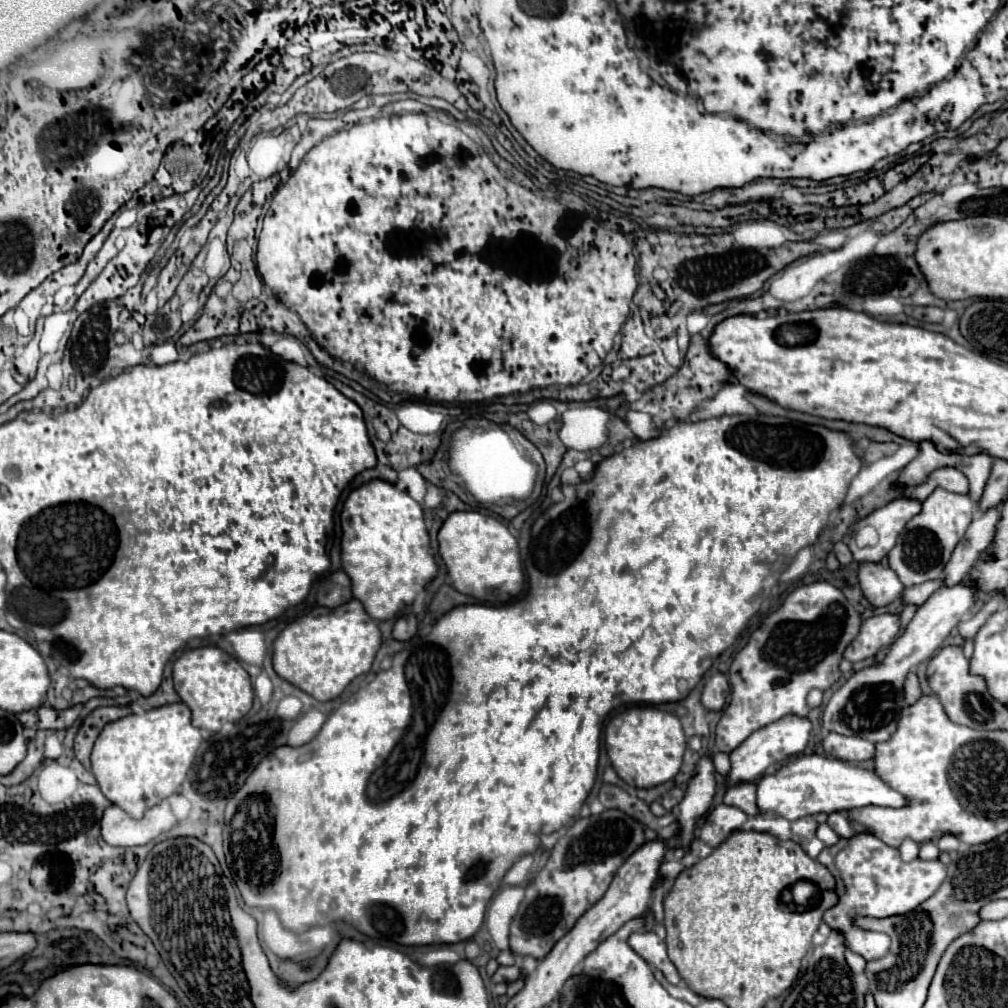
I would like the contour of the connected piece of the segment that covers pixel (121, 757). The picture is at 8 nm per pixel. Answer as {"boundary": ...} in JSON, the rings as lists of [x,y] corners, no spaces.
{"boundary":[[[166,704],[144,714],[128,714],[118,722],[110,722],[98,736],[92,750],[92,772],[102,794],[132,818],[142,818],[144,810],[178,792],[194,754],[202,742],[198,728],[190,724],[186,704]]]}

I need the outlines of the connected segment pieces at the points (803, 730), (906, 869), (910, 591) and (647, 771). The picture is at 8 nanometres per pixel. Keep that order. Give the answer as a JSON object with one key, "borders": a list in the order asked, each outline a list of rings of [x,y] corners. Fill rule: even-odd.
{"borders":[[[[786,716],[774,724],[768,724],[760,730],[756,730],[754,734],[750,734],[750,738],[746,738],[746,742],[742,742],[742,746],[738,746],[738,750],[730,752],[730,772],[726,776],[728,784],[734,786],[738,782],[756,782],[766,770],[768,766],[788,760],[790,756],[800,754],[810,738],[810,728],[812,724],[806,718],[798,718],[798,716]]],[[[856,834],[850,840],[844,840],[840,846],[844,846],[834,858],[832,850],[826,850],[818,856],[822,864],[826,864],[836,880],[836,892],[838,892],[838,904],[824,912],[824,922],[844,934],[846,946],[860,954],[866,960],[882,958],[888,952],[888,936],[882,932],[864,930],[856,924],[852,924],[852,918],[856,916],[868,916],[868,918],[888,918],[896,914],[912,912],[916,906],[920,906],[924,900],[928,900],[944,882],[946,878],[946,866],[940,864],[940,860],[912,860],[902,862],[896,848],[886,846],[882,840],[878,840],[872,834]]],[[[942,578],[938,580],[930,580],[930,582],[924,582],[924,584],[918,584],[918,586],[910,586],[910,588],[904,588],[902,594],[900,594],[900,600],[904,606],[922,606],[940,586],[944,584]]],[[[634,706],[610,718],[604,730],[608,758],[616,774],[636,788],[650,788],[672,780],[682,764],[686,738],[680,720],[674,714],[660,712],[650,706]]]]}

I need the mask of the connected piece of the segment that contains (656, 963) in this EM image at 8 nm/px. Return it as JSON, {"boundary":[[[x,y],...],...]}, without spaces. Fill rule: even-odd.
{"boundary":[[[634,932],[630,936],[630,946],[636,954],[646,958],[648,964],[658,968],[670,984],[680,982],[680,974],[666,954],[666,944],[664,944],[662,938],[658,938],[656,932]]]}

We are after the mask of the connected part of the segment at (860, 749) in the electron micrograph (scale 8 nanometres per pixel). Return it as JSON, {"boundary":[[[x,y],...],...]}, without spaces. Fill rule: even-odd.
{"boundary":[[[828,732],[822,740],[826,754],[846,760],[846,762],[862,762],[870,760],[874,756],[874,744],[866,742],[864,738],[854,738],[854,736],[842,736]]]}

